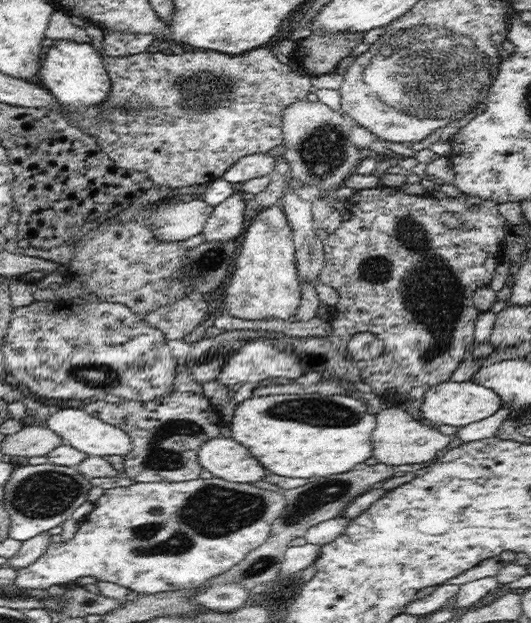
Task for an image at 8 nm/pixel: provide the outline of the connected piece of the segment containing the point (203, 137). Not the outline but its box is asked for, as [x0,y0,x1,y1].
[69,24,311,188]

